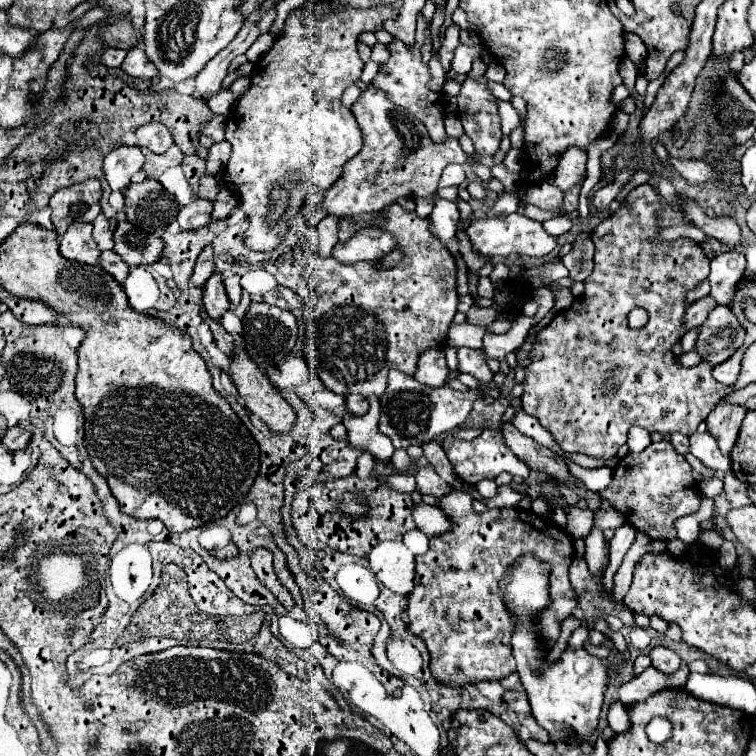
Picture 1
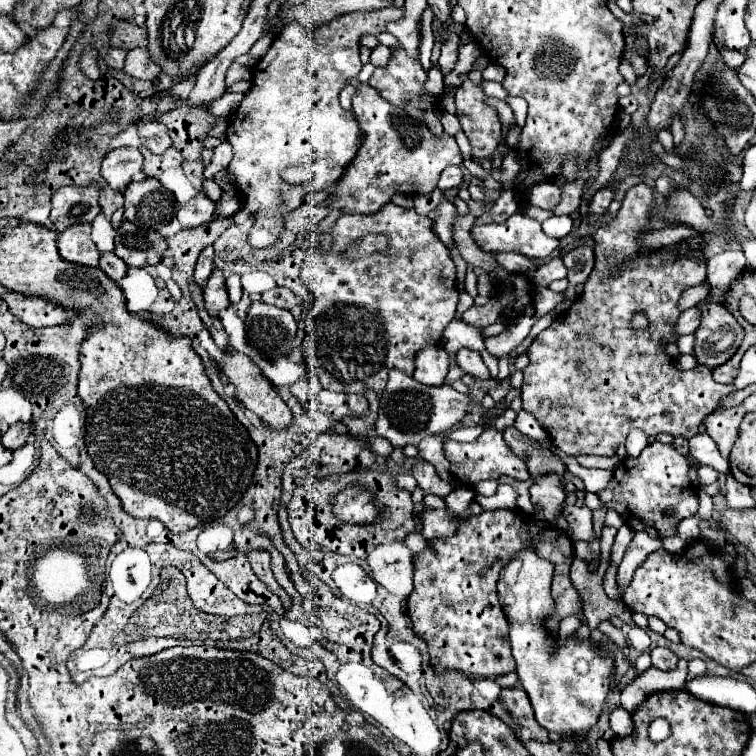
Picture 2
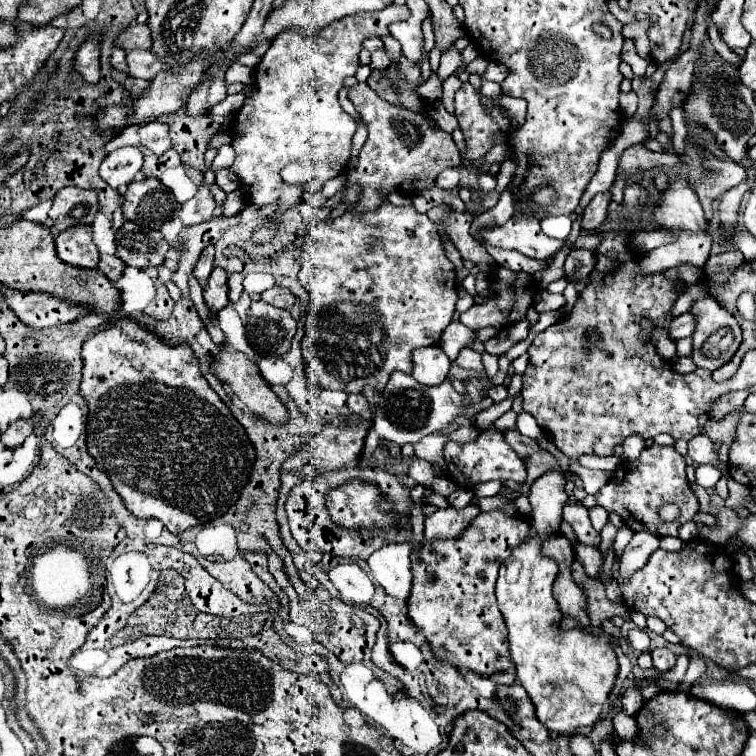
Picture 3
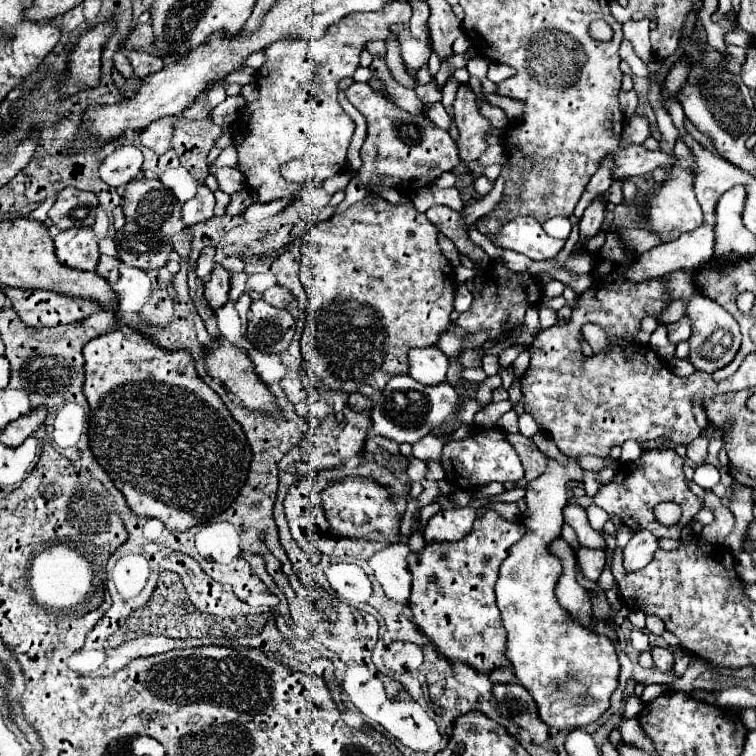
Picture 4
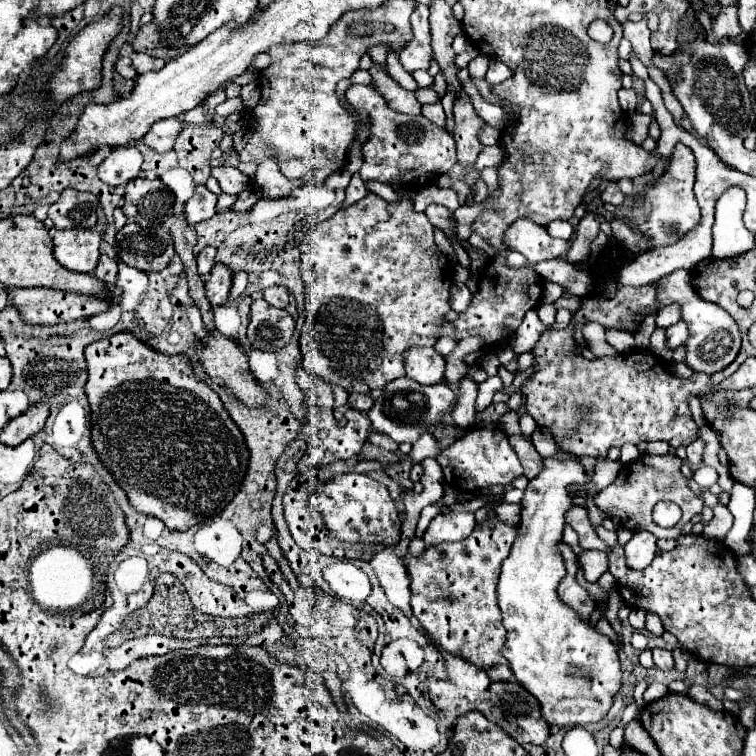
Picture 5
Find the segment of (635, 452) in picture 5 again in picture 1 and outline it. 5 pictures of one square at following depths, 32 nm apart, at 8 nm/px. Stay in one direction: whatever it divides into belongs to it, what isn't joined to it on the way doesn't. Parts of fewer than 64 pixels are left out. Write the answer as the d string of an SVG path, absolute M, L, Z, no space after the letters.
M634 426L630 432L628 432L628 448L630 452L642 452L648 444L652 442L650 438L650 432L646 428L640 428L640 426Z

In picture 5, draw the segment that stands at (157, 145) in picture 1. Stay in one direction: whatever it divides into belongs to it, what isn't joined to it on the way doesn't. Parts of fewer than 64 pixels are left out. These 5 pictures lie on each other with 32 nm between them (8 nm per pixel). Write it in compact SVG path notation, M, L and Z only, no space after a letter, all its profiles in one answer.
M164 118L160 122L154 122L150 130L144 134L142 142L156 150L158 154L172 150L176 132L180 132L180 120L178 118Z

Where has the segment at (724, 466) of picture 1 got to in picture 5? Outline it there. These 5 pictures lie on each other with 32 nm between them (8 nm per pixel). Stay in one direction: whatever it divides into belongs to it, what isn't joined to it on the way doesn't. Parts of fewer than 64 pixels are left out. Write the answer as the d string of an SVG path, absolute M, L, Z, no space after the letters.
M698 438L698 440L694 440L688 448L686 448L686 452L688 452L688 462L690 464L702 464L702 456L704 456L704 448L706 448L706 442L702 440L702 438Z

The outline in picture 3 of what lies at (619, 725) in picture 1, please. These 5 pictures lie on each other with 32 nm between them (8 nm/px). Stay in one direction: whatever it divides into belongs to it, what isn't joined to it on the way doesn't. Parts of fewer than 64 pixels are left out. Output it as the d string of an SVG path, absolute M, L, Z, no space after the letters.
M616 710L612 716L612 724L614 724L614 732L620 738L638 738L638 728L636 728L636 720L632 716L628 716L624 710Z

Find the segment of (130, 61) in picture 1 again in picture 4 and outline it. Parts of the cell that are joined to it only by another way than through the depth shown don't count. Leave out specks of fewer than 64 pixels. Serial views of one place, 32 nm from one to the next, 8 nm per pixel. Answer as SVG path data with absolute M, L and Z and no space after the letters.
M132 50L128 54L128 60L130 60L130 66L134 68L134 76L136 78L144 78L144 76L156 74L156 72L160 72L164 68L164 62L158 56L152 56L152 54L140 52L140 50Z

